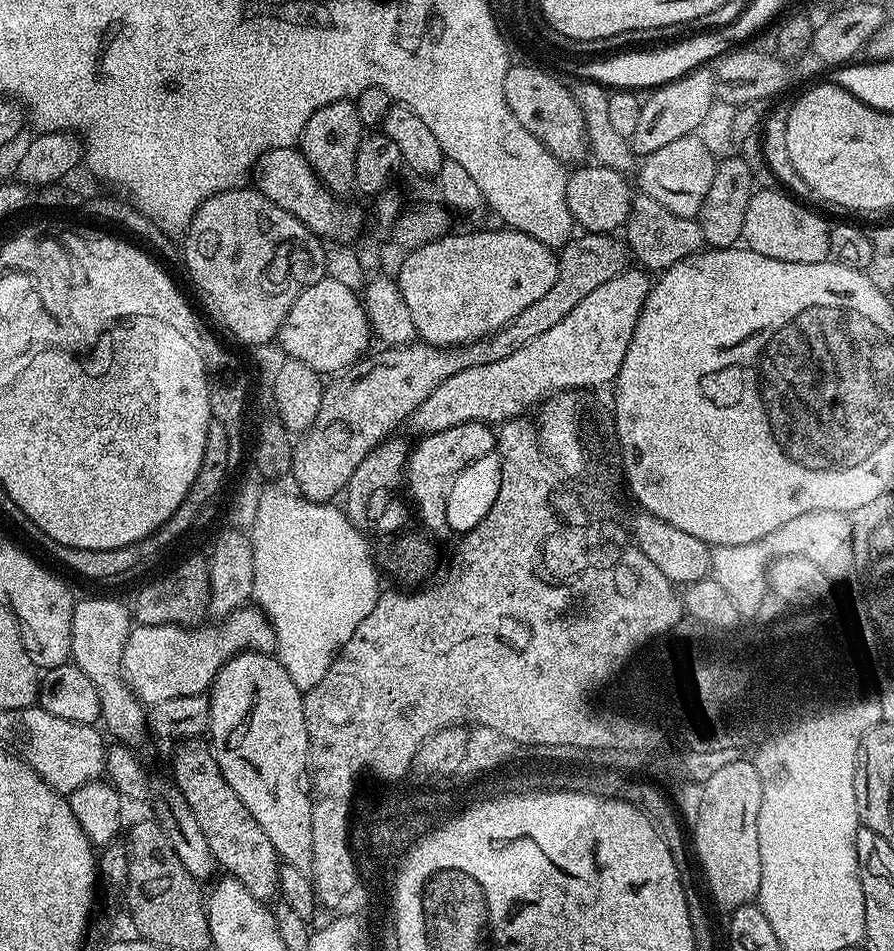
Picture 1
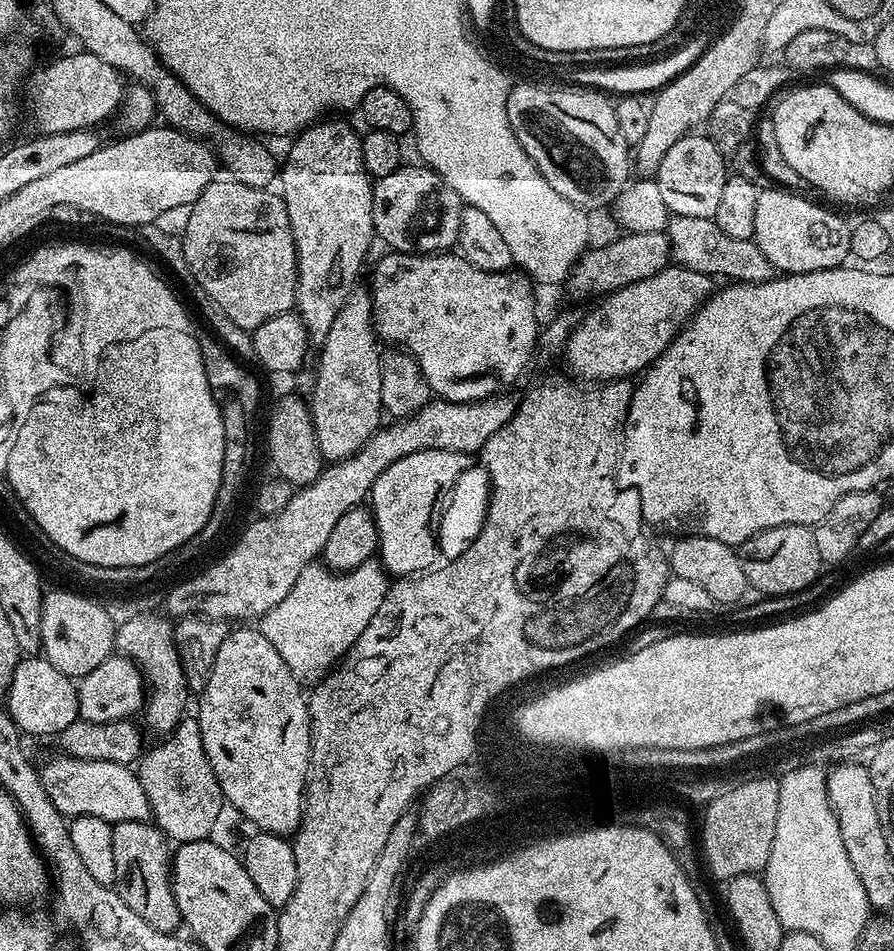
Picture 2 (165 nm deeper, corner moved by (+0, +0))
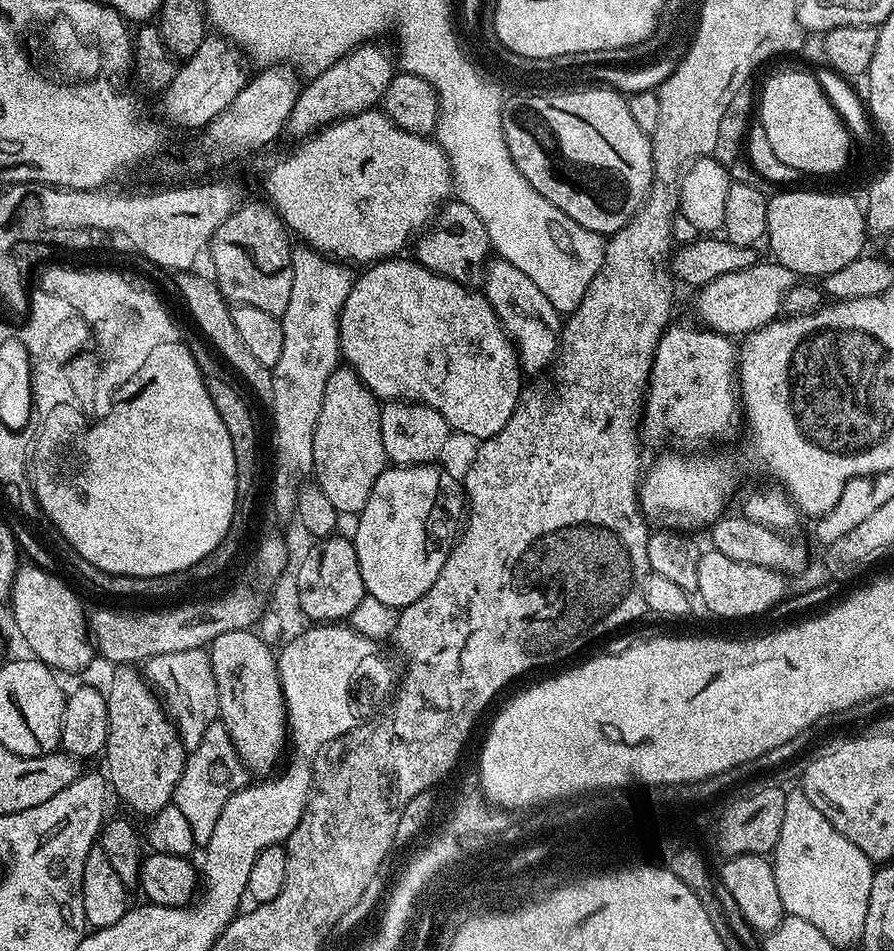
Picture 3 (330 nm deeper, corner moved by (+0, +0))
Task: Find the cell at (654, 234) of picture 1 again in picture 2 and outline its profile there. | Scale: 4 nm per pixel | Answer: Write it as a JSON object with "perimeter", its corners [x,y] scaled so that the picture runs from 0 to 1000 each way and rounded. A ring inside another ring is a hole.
{"perimeter":[[[752,227],[745,243],[752,260],[752,273],[762,282],[781,284],[798,292],[811,290],[811,295],[829,299],[851,299],[869,289],[861,271],[852,267],[845,251],[817,250],[817,246],[808,243],[808,238],[803,238],[800,230]]]}

